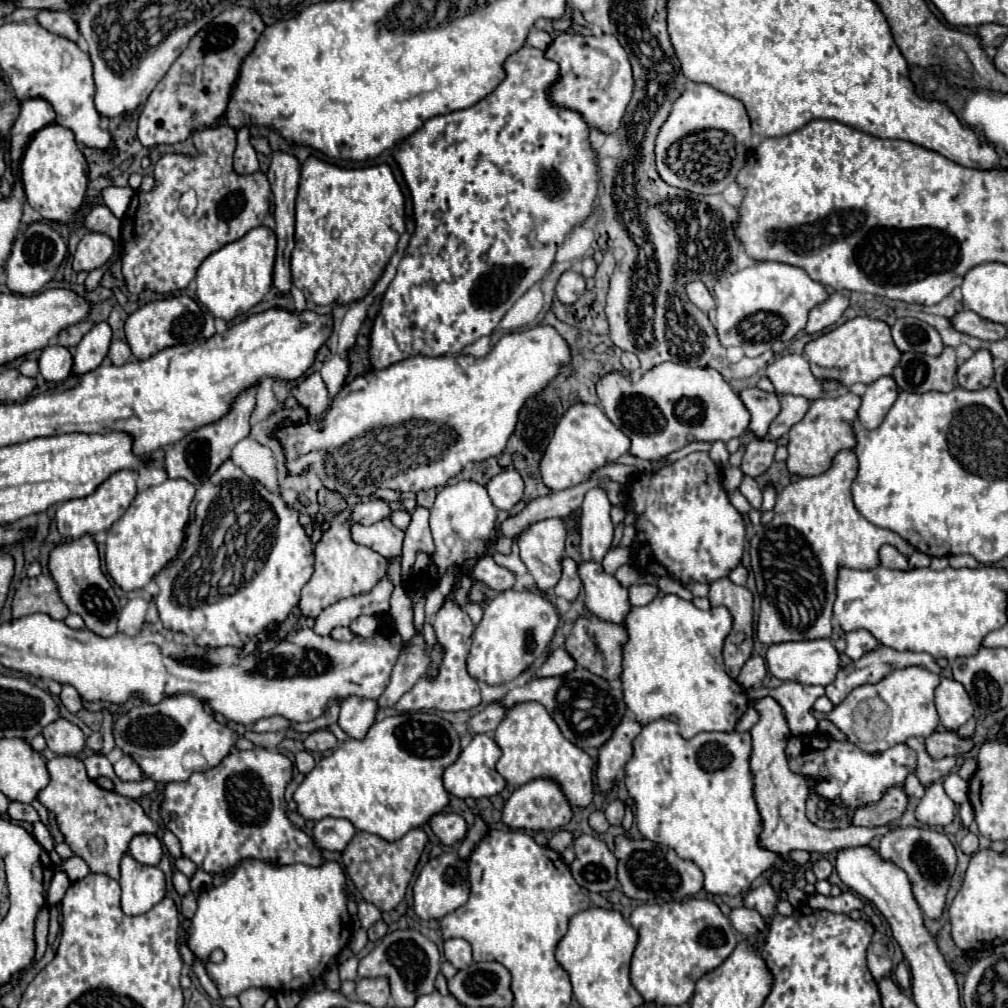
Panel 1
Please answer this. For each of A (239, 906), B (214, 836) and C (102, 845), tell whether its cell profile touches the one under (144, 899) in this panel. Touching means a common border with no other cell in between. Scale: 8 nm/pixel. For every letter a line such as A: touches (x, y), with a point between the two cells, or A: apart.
A: apart
B: apart
C: touches (119, 865)

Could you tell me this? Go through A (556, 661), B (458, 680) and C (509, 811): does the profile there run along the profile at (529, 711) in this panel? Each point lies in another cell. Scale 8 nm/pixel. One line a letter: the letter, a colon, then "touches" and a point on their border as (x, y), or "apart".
A: apart
B: apart
C: touches (554, 782)

